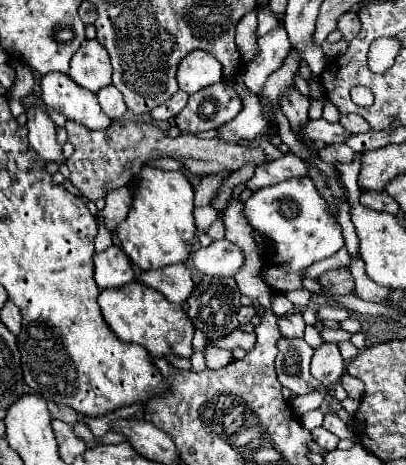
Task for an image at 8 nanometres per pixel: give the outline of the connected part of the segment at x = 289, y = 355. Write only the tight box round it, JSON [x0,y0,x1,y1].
[275,337,319,395]

